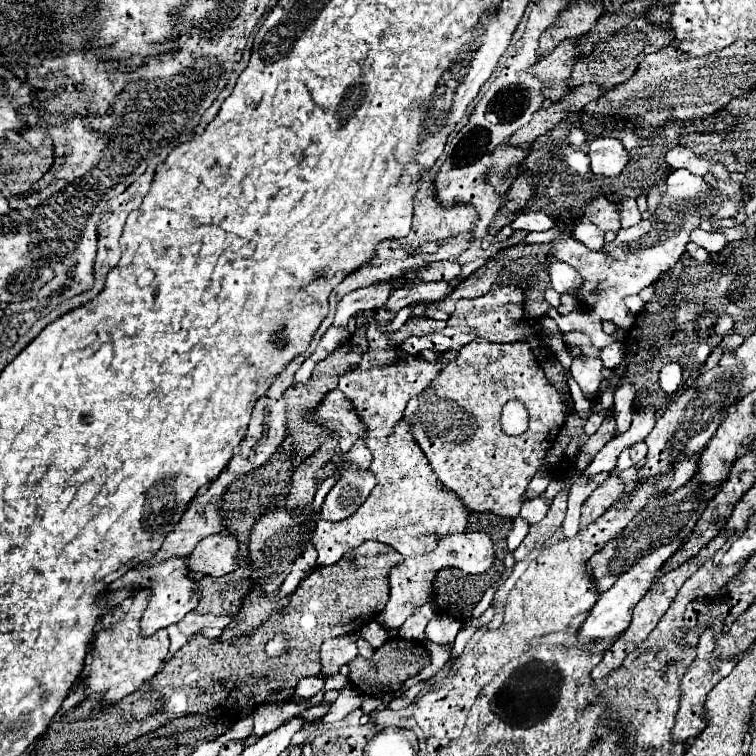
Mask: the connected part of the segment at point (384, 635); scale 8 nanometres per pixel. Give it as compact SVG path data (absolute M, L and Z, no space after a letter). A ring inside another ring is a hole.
M371 621L371 623L367 623L367 625L361 629L361 637L363 637L373 649L377 649L377 647L381 647L381 645L389 639L389 633L387 633L381 625L377 625L375 621Z

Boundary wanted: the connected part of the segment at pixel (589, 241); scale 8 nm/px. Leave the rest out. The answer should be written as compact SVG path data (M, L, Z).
M581 217L575 223L575 237L579 241L583 241L589 249L601 249L605 239L603 239L603 231L597 229L595 225L591 225L591 221L587 221L587 217Z

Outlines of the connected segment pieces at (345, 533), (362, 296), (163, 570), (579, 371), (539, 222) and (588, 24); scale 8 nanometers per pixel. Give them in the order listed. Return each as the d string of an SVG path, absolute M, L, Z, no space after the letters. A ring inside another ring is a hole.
M401 421L399 425L395 425L395 429L393 429L391 435L387 435L383 439L371 439L367 443L367 447L373 453L373 463L371 463L369 471L375 475L377 485L371 491L371 495L367 497L367 501L361 505L361 509L355 511L345 521L339 521L339 523L323 521L323 519L317 521L317 529L313 533L313 545L315 545L317 553L319 553L319 557L317 557L317 563L319 565L337 563L343 557L345 551L355 549L363 541L369 541L369 539L387 543L393 549L397 549L403 557L407 557L419 555L419 553L429 553L431 546L437 546L437 539L443 537L445 533L465 531L469 509L463 505L463 501L459 501L459 497L453 495L451 489L447 489L437 479L437 473L429 465L429 461L423 455L423 451L415 445L415 439L411 437L411 429L409 429L409 425L405 421Z
M393 279L393 281L385 281L379 285L371 285L371 287L363 287L357 291L347 293L339 303L337 303L337 311L335 311L335 321L333 327L347 327L349 319L359 313L359 311L369 311L369 309L379 309L389 293L393 289L397 289L401 285L401 281Z
M173 557L167 559L155 567L147 567L145 573L133 581L137 591L149 591L149 601L147 601L147 609L143 611L143 617L139 619L139 627L141 627L141 635L153 635L157 629L169 627L177 621L181 621L189 611L193 611L197 607L197 587L189 577L189 569L185 565L185 557Z
M585 355L573 357L571 375L579 383L583 395L587 399L591 399L597 393L597 387L599 387L601 379L603 379L601 367L603 367L603 363L599 361L599 357L585 357Z
M519 213L509 227L513 229L525 229L525 231L549 231L555 225L555 221L551 217L547 217L545 213Z
M593 1L567 7L565 13L559 13L555 25L551 25L549 29L543 31L543 35L539 39L539 49L537 49L539 57L545 57L561 41L585 35L601 15L603 15L603 7Z

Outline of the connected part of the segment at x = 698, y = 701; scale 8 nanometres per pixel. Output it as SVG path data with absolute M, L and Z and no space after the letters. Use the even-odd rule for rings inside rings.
M709 629L709 631L705 631L705 633L699 637L697 657L695 657L695 661L689 665L687 673L683 673L683 677L681 677L681 687L679 687L679 693L681 693L681 697L679 697L679 711L677 711L675 727L673 727L673 737L675 737L675 741L691 741L691 739L695 739L695 737L703 731L705 723L703 723L701 715L703 715L703 703L705 703L705 699L707 699L707 693L709 693L723 677L727 677L727 675L731 673L731 669L735 667L735 663L737 663L737 659L727 661L727 663L709 661L709 659L713 657L713 647L715 647L715 639L713 639L713 633L711 633L711 629Z

